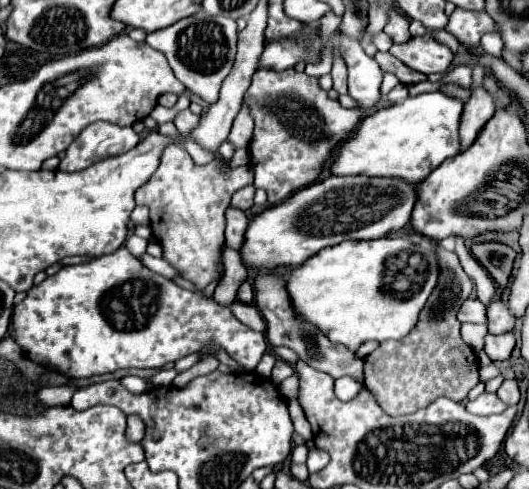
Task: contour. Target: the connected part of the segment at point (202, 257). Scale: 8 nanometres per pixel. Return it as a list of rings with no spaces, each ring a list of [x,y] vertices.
[[[167,145],[157,171],[135,191],[137,205],[151,209],[151,227],[163,247],[163,257],[175,263],[197,291],[205,291],[215,279],[219,281],[217,259],[219,247],[225,241],[225,211],[231,203],[231,195],[247,185],[253,185],[249,165],[225,169],[221,159],[215,159],[209,167],[199,167],[181,145]]]

